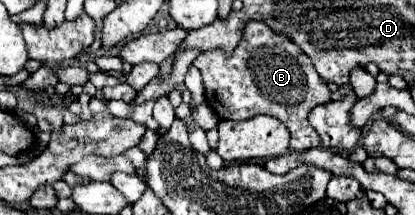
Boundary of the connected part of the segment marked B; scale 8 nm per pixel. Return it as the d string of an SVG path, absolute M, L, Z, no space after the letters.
M262 21L244 25L242 39L232 53L204 51L194 61L194 67L204 77L206 103L220 119L244 121L254 115L272 115L280 119L292 133L288 151L306 151L320 145L318 133L308 123L308 113L316 105L330 101L326 81L316 73L312 61L288 37L274 33Z

